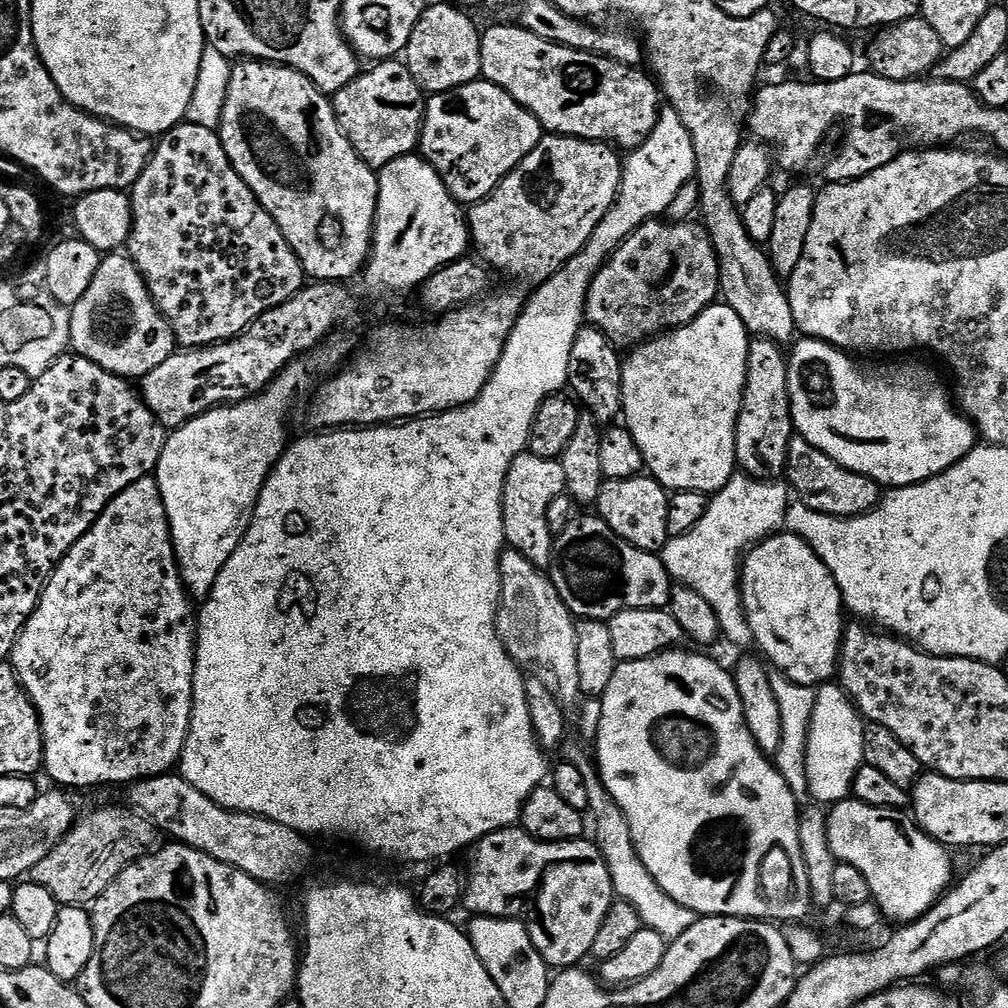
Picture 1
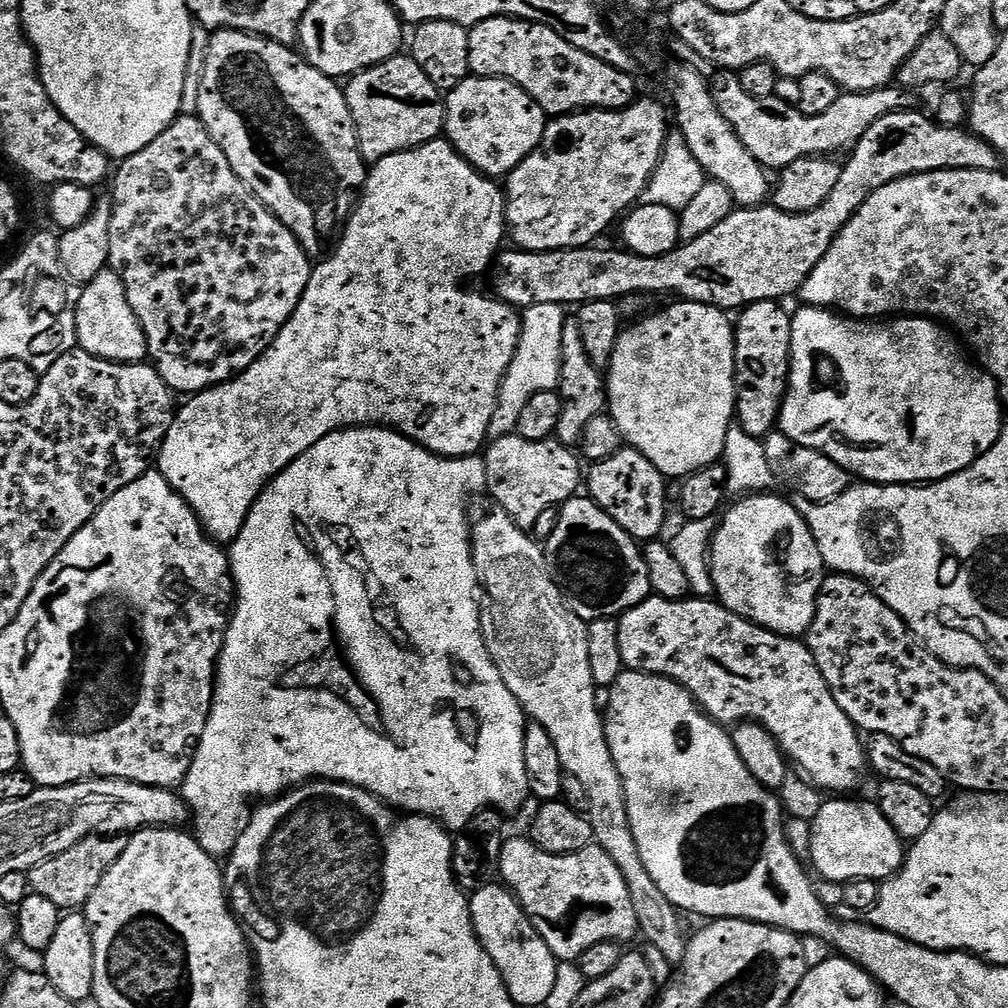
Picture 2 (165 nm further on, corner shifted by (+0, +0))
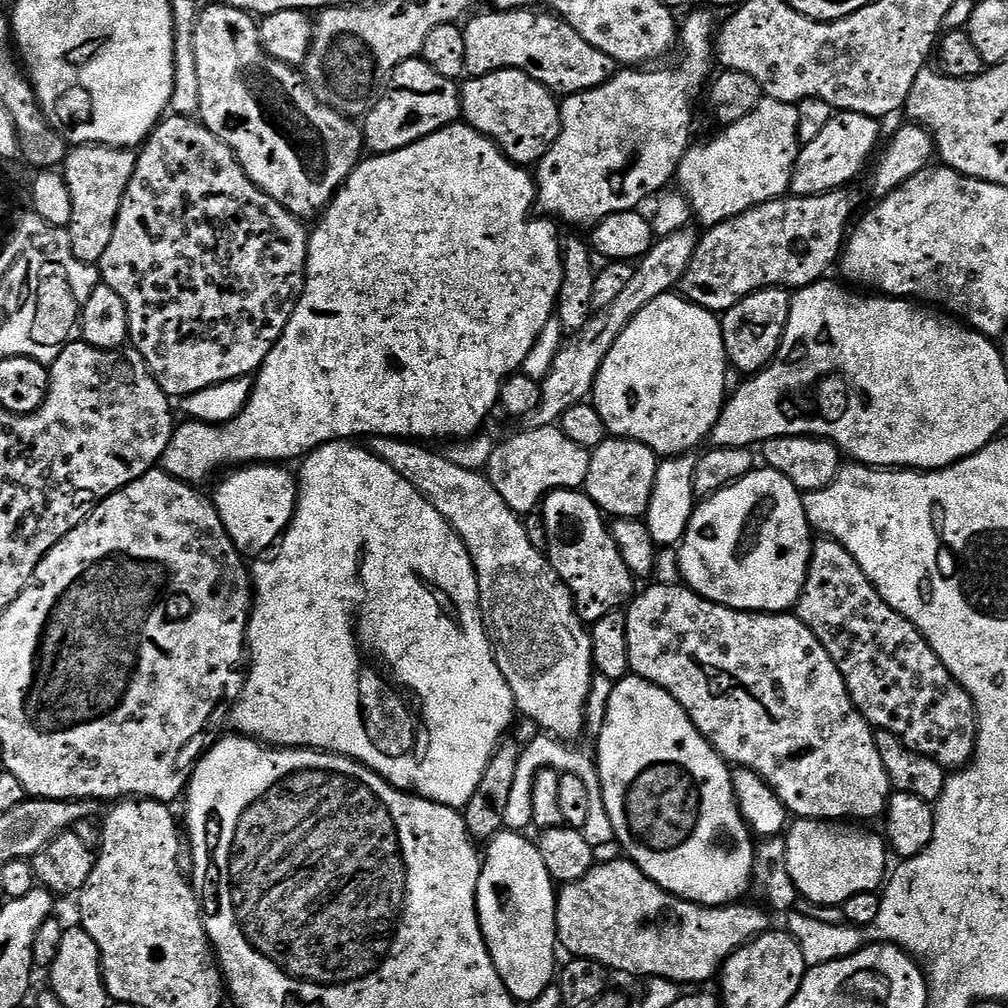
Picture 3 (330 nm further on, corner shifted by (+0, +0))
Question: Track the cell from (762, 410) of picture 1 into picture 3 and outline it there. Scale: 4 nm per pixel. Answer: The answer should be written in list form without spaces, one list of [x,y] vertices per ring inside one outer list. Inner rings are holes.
[[[763,288],[738,302],[728,312],[723,313],[724,345],[728,355],[728,363],[741,374],[755,374],[763,370],[776,356],[786,330],[786,322],[790,318],[792,296],[783,288]]]

